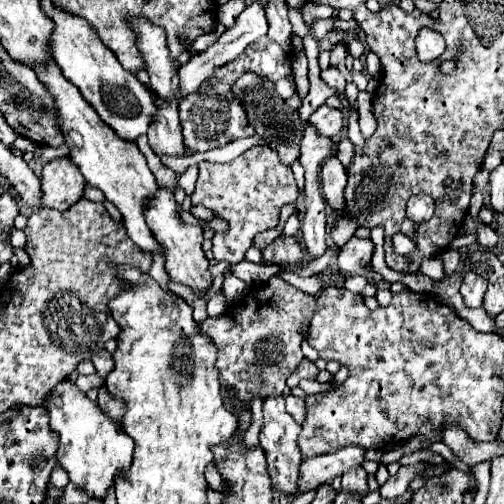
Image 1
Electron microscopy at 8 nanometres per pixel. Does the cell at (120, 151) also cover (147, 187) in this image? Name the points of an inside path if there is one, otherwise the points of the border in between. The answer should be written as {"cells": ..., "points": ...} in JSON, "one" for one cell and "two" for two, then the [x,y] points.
{"cells":"one","points":[[144,173]]}

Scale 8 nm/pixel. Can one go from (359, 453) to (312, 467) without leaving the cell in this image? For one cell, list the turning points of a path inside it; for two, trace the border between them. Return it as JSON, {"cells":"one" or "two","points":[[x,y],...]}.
{"cells":"one","points":[[347,455]]}

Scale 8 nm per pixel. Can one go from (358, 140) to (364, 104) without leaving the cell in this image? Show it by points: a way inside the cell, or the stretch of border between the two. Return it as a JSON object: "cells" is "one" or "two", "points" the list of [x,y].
{"cells":"two","points":[[358,111],[358,123],[361,132],[363,133],[363,136],[366,139]]}

